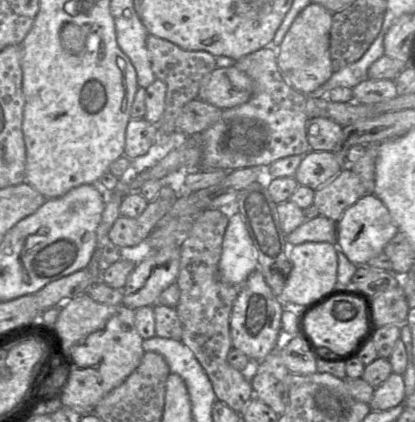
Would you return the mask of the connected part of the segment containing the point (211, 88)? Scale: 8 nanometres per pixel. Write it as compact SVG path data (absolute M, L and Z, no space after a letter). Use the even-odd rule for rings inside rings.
M235 65L217 66L201 81L197 98L224 110L247 102L252 90L252 80Z

